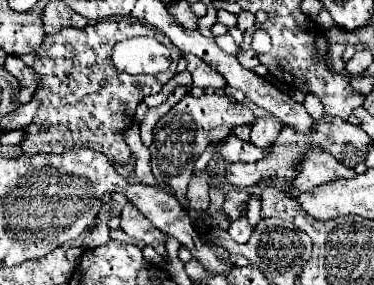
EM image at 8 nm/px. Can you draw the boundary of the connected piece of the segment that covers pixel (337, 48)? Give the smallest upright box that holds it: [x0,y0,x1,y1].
[329,42,351,77]

